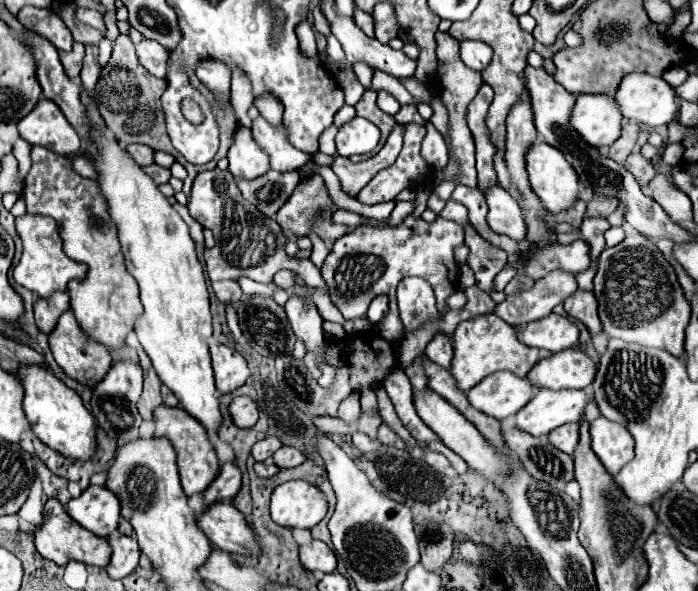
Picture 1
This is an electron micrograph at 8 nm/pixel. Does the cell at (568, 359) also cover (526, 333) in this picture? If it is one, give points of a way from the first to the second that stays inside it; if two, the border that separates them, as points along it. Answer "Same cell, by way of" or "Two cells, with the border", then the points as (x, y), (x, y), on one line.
Two cells, with the border (552, 353), (562, 352), (563, 350), (574, 348)

